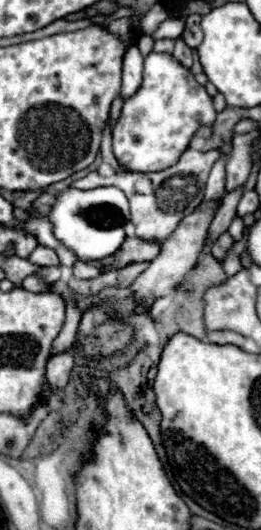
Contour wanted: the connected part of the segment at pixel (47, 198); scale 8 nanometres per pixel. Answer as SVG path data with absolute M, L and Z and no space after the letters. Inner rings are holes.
M41 193L35 201L33 201L33 209L41 215L41 217L47 217L49 215L49 207L53 205L55 197L51 193Z

